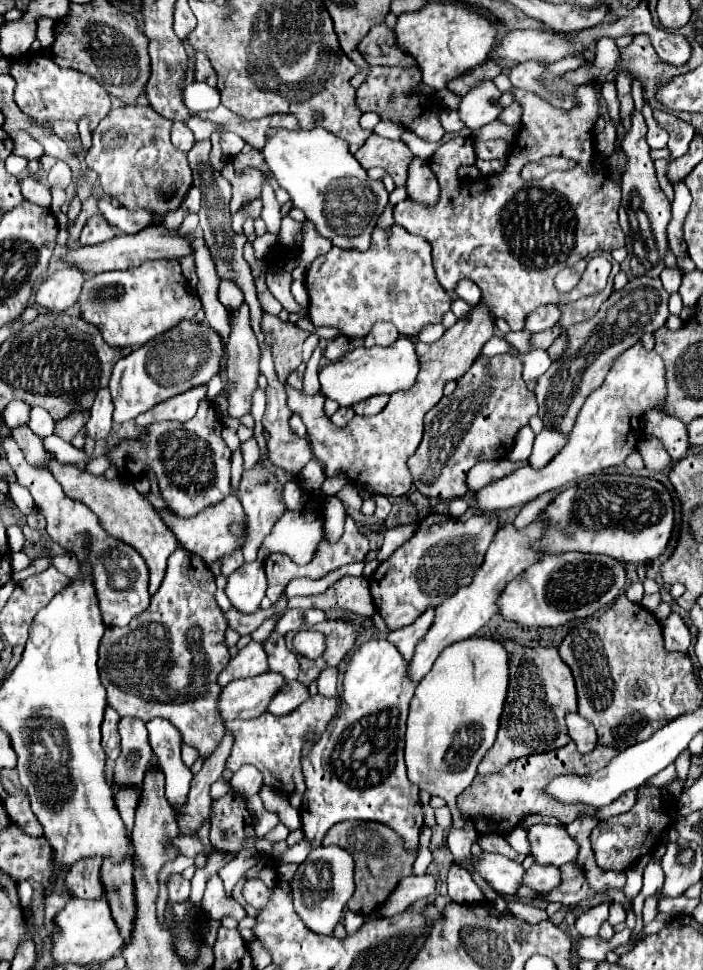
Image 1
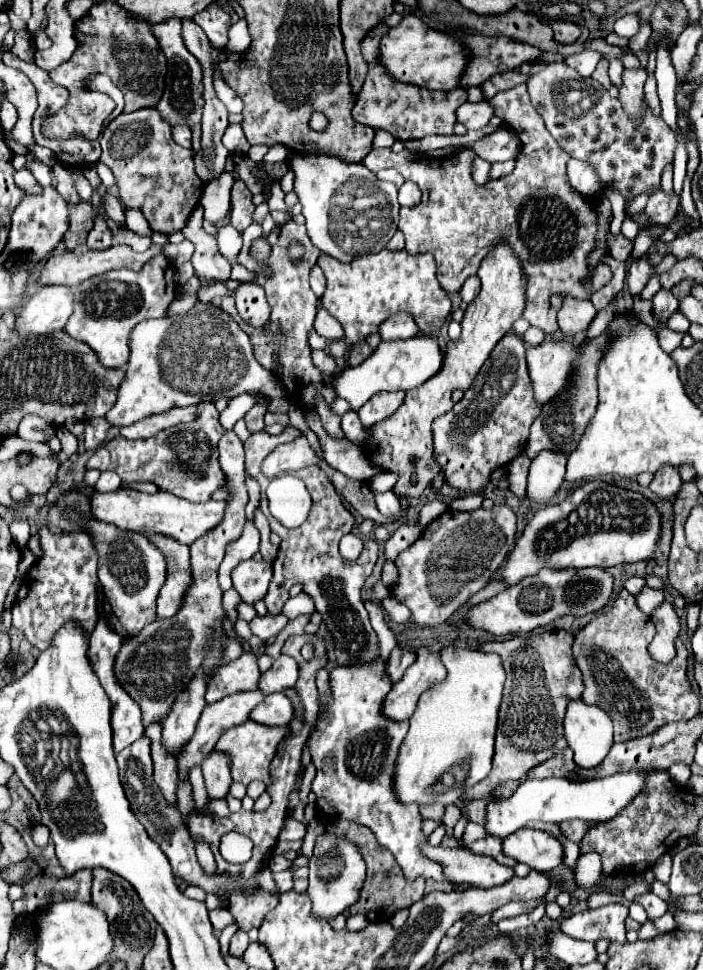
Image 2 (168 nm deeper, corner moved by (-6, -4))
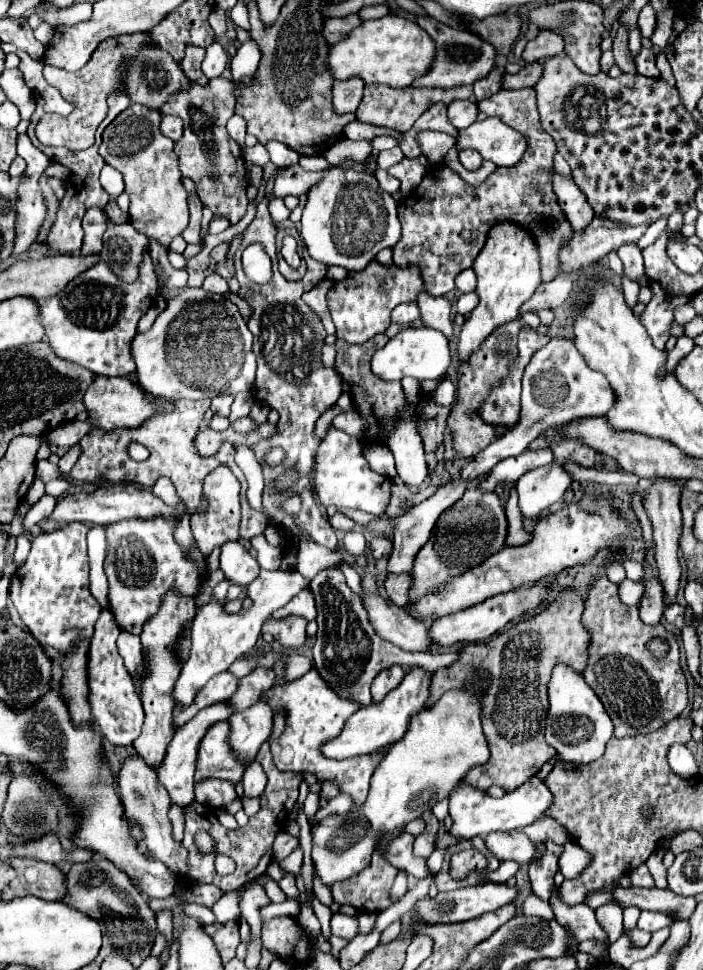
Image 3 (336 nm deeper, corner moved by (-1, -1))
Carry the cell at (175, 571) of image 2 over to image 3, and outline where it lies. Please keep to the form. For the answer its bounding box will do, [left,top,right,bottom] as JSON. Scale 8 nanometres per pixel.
[134,592,196,768]

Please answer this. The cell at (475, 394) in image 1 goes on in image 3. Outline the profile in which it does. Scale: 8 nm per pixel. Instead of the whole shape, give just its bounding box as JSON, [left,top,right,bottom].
[448,320,520,458]

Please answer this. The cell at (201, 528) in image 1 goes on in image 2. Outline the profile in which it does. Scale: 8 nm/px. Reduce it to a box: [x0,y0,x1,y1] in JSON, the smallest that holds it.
[89,489,225,545]

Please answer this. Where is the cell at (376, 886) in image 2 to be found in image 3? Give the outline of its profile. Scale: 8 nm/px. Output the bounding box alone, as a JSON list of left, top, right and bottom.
[332,846,398,912]

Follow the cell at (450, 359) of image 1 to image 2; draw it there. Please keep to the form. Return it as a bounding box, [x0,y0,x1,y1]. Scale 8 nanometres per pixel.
[365,243,527,497]

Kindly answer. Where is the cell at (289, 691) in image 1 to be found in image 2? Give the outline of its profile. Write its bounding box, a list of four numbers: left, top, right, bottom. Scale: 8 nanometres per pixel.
[251,693,293,727]

